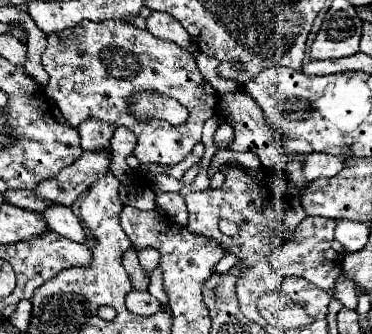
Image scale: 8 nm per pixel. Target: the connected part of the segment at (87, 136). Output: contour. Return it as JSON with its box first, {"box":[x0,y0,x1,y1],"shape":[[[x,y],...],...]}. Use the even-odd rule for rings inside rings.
{"box":[78,119,114,151],"shape":[[[86,119],[86,123],[80,123],[78,127],[80,139],[82,139],[82,149],[92,151],[94,149],[94,135],[104,135],[104,129],[114,129],[108,123],[98,123],[98,119]]]}

